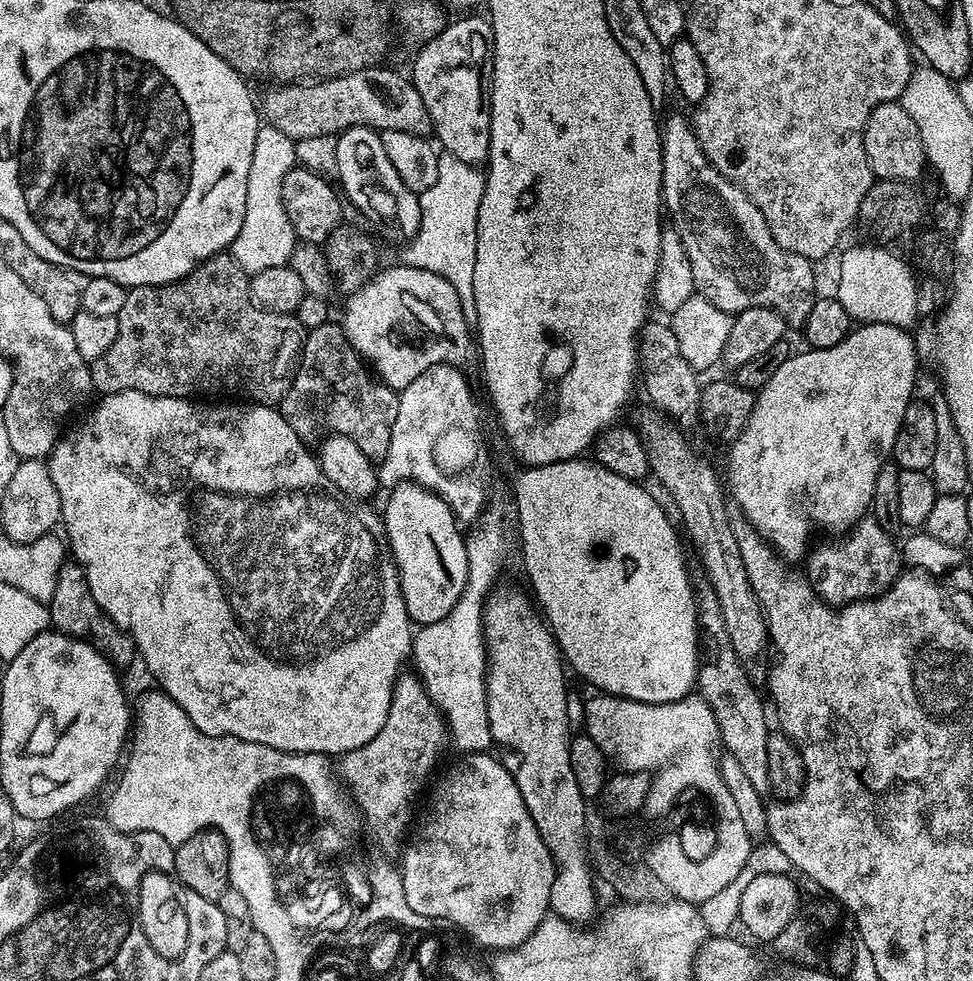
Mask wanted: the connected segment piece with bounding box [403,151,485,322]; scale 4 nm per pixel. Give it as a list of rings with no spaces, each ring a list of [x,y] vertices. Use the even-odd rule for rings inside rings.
[[[441,151],[438,178],[430,190],[419,193],[421,224],[407,241],[403,263],[409,268],[425,268],[450,282],[462,302],[464,316],[475,321],[474,262],[478,242],[478,206],[484,197],[485,173],[477,165],[462,162],[454,154]]]

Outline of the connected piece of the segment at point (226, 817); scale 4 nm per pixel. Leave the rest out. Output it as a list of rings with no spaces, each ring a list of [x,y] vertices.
[[[159,690],[145,694],[140,704],[140,729],[137,732],[135,729],[134,740],[135,736],[136,745],[132,753],[130,748],[126,756],[128,769],[108,800],[107,823],[120,832],[153,832],[166,838],[166,842],[173,846],[186,842],[186,838],[203,832],[205,828],[215,828],[228,843],[228,878],[231,887],[236,888],[238,894],[246,898],[246,906],[250,906],[253,929],[264,928],[264,920],[276,920],[276,908],[280,908],[282,892],[272,892],[268,863],[264,856],[260,856],[260,848],[252,844],[252,836],[248,836],[248,804],[252,801],[252,791],[267,780],[297,773],[300,781],[308,784],[308,792],[312,792],[316,800],[335,805],[340,786],[336,784],[338,780],[329,757],[316,760],[316,752],[308,752],[308,760],[304,760],[304,752],[279,752],[258,742],[246,742],[237,736],[211,736],[198,730],[194,722],[190,722],[186,710],[182,710],[178,702]]]

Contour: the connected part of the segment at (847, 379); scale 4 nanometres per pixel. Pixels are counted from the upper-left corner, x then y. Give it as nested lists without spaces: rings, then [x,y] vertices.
[[[865,324],[848,333],[838,346],[829,348],[808,348],[797,354],[789,354],[786,362],[778,366],[778,371],[770,377],[770,382],[757,391],[756,406],[750,416],[750,422],[740,432],[735,440],[731,441],[732,457],[728,460],[728,480],[732,483],[732,492],[736,497],[735,503],[748,504],[748,508],[756,508],[756,512],[764,512],[764,504],[772,508],[772,504],[792,504],[792,492],[800,492],[804,484],[808,484],[808,496],[816,500],[816,508],[809,508],[809,521],[820,524],[833,524],[836,528],[851,529],[852,525],[871,509],[874,481],[878,479],[878,470],[889,463],[892,448],[896,445],[896,435],[904,421],[908,405],[913,403],[912,391],[916,388],[916,360],[918,353],[913,333],[907,328],[899,328],[893,324]]]

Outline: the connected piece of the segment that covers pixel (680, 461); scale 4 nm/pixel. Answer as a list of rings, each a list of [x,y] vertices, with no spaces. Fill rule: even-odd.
[[[651,414],[652,416],[644,416],[640,420],[640,426],[638,425],[639,431],[642,433],[643,439],[646,441],[648,456],[651,460],[651,475],[654,477],[657,476],[658,479],[664,483],[664,488],[666,491],[672,495],[672,500],[676,503],[676,508],[680,511],[680,516],[684,519],[684,528],[683,531],[686,533],[688,531],[688,536],[692,539],[692,544],[696,547],[696,552],[700,555],[700,560],[704,563],[704,568],[706,571],[706,578],[709,582],[714,586],[714,590],[718,594],[718,602],[720,603],[720,609],[722,610],[722,618],[726,618],[726,630],[730,634],[730,642],[734,646],[734,650],[736,651],[736,657],[740,661],[745,661],[747,659],[746,650],[750,650],[754,646],[754,614],[756,615],[756,595],[752,593],[752,587],[750,586],[750,582],[748,581],[748,575],[746,574],[746,566],[742,564],[742,554],[738,550],[738,538],[734,538],[734,530],[730,530],[730,522],[728,521],[728,508],[726,507],[726,503],[724,504],[724,492],[720,489],[720,480],[716,477],[716,472],[711,468],[710,465],[707,464],[706,461],[703,460],[702,457],[699,456],[698,453],[692,452],[692,448],[687,444],[686,441],[683,440],[682,437],[679,436],[678,433],[675,432],[674,429],[671,428],[669,421],[665,419],[663,415],[660,414]]]

